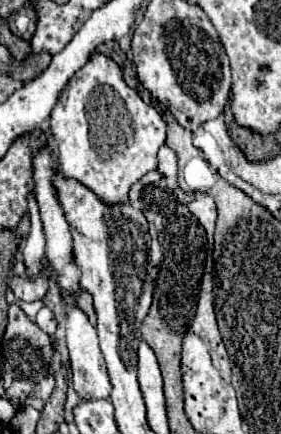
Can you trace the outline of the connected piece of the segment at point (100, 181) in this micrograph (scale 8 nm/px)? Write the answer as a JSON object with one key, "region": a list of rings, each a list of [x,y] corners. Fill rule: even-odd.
{"region":[[[92,54],[88,62],[76,72],[62,90],[58,102],[50,114],[50,136],[54,150],[58,152],[60,174],[84,182],[104,202],[128,202],[128,190],[146,172],[158,168],[158,148],[164,146],[166,126],[162,116],[142,102],[136,90],[132,90],[122,76],[120,66],[106,54]]]}

